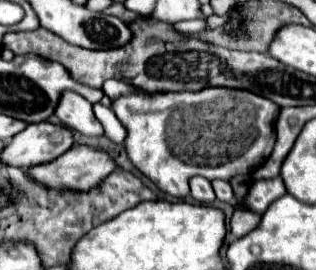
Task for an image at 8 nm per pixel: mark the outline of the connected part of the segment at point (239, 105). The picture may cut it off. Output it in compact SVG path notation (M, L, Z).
M206 87L198 93L122 95L114 99L112 111L128 129L124 147L134 167L160 191L184 199L190 193L188 181L196 175L210 181L230 181L260 167L272 153L276 141L274 121L280 107L246 89Z

